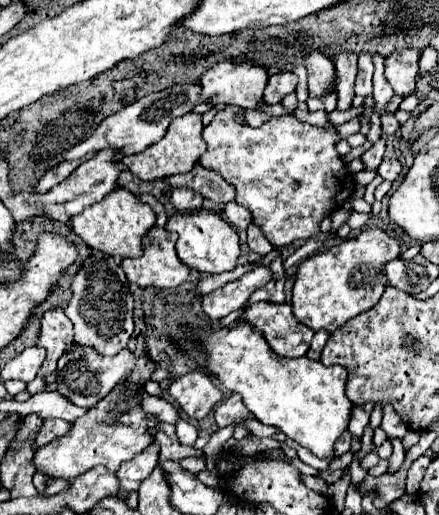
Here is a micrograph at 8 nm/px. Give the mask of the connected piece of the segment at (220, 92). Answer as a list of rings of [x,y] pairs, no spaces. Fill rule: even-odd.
[[[219,62],[211,66],[201,78],[201,98],[215,104],[235,104],[241,108],[255,108],[267,86],[267,70],[251,64]]]

